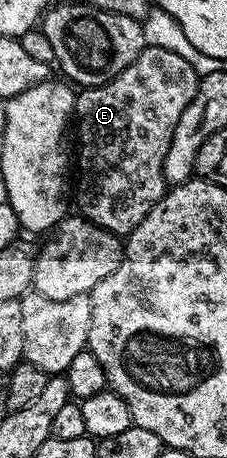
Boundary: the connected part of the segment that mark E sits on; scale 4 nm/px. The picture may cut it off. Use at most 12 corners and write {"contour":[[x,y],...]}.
{"contour":[[146,47],[75,97],[80,216],[125,239],[167,192],[199,76]]}

